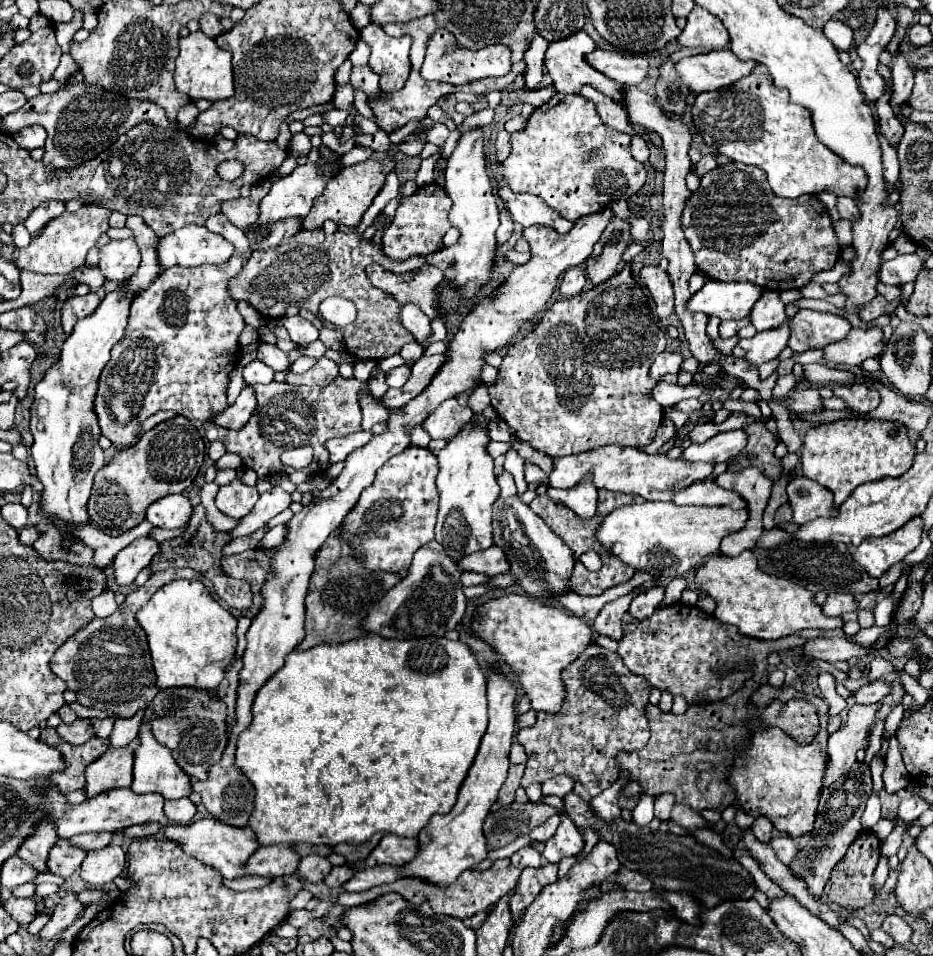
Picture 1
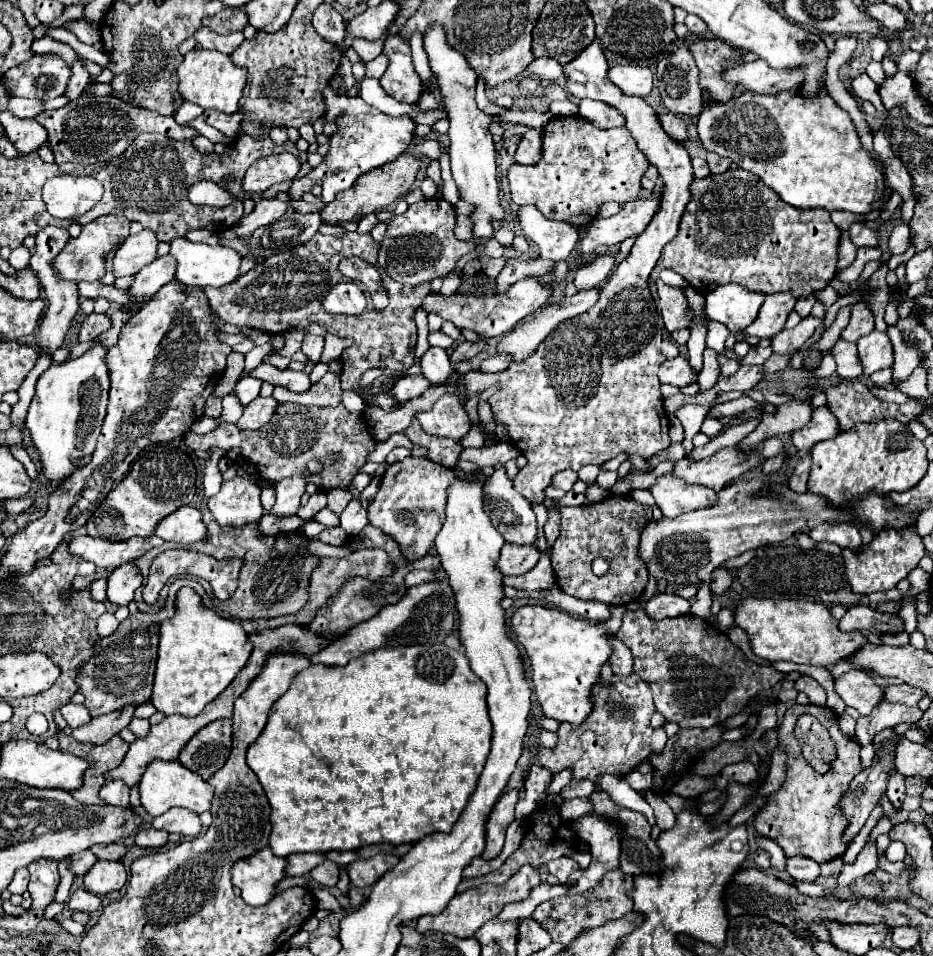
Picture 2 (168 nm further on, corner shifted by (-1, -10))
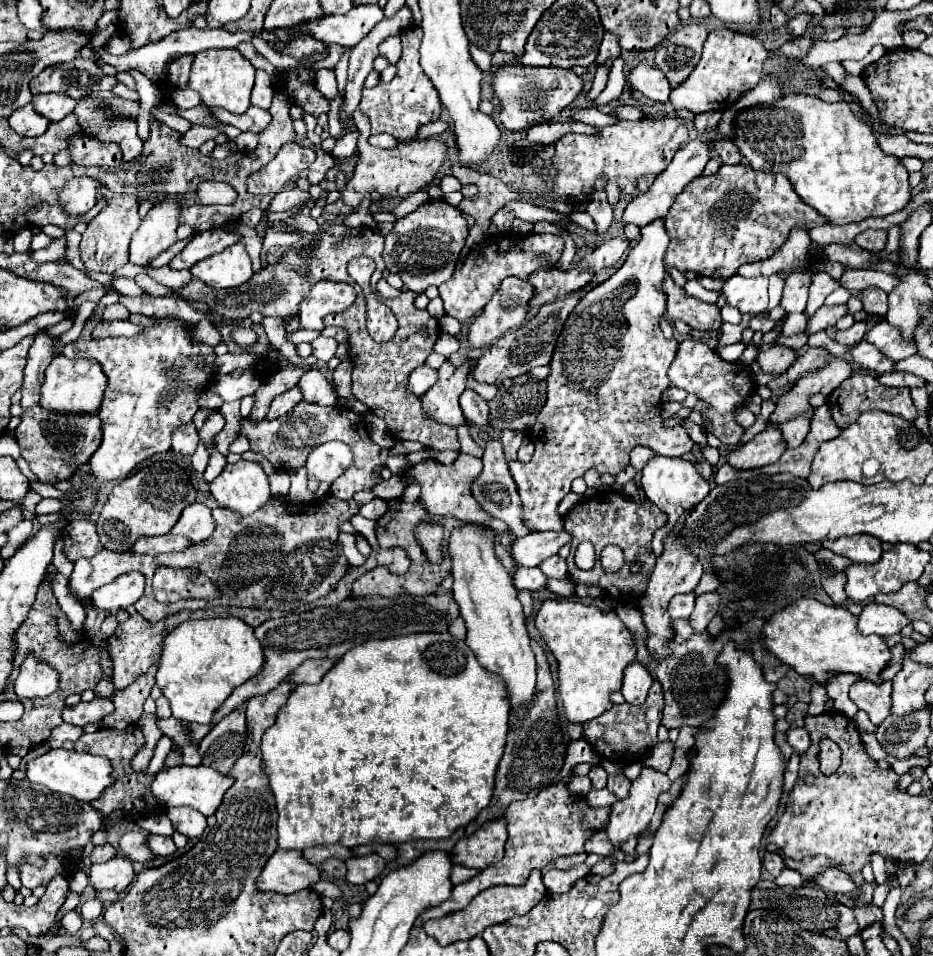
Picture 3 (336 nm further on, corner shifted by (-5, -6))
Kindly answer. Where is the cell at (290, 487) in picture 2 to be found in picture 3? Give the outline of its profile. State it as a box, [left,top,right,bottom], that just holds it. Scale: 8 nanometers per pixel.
[307,441,353,483]

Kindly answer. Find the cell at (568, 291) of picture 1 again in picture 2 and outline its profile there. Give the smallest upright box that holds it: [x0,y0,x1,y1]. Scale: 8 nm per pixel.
[575,255,615,291]

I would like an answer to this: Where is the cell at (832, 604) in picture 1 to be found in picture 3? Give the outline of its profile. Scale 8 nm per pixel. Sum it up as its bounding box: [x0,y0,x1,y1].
[859,603,909,637]

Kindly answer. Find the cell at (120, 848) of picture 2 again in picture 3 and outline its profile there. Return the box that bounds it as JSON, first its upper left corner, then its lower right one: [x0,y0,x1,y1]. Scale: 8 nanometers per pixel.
[119,831,155,865]

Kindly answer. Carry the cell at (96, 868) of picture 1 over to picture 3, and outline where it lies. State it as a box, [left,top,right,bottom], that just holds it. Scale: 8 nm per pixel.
[89,855,133,893]

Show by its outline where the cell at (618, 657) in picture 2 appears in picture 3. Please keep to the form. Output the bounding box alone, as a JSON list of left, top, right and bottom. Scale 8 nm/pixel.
[621,663,653,705]

